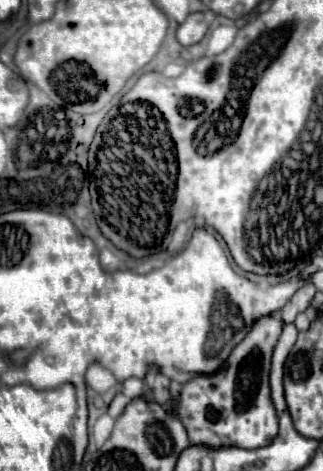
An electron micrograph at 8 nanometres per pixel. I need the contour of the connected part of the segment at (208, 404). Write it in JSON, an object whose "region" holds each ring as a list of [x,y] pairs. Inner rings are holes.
{"region":[[[278,315],[262,317],[254,323],[252,331],[246,339],[236,345],[230,353],[226,365],[214,375],[196,375],[192,381],[182,385],[182,395],[178,401],[178,419],[184,423],[188,439],[192,445],[206,445],[210,449],[220,447],[242,447],[242,449],[258,449],[270,445],[278,435],[278,415],[270,397],[270,359],[274,345],[282,333],[282,321]]]}

